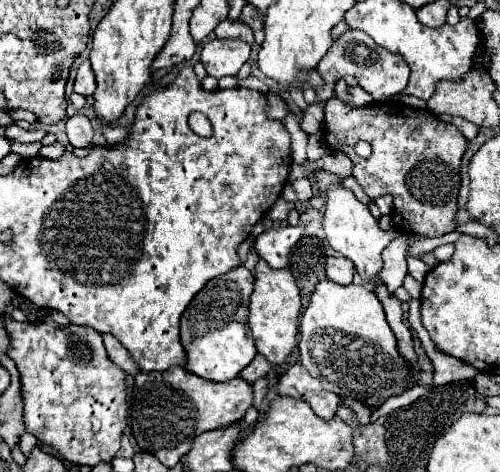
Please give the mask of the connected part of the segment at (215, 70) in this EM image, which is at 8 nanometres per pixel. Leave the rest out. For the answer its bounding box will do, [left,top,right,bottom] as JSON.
[201,39,251,79]

